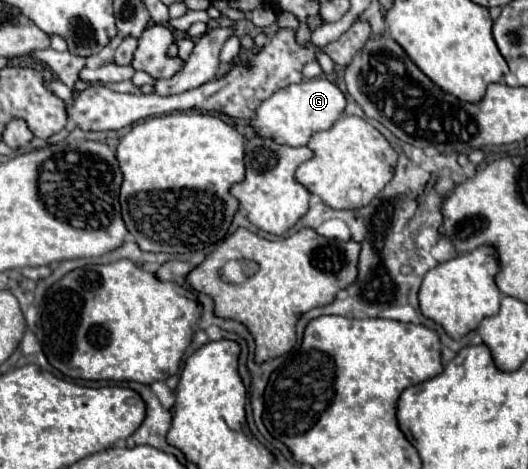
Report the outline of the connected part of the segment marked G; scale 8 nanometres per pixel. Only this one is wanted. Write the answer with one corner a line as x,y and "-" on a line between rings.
327,78
303,80
299,84
291,84
283,90
277,90
271,98
267,98
255,112
251,126
257,130
259,136
269,136
275,142
283,142
287,146
303,146
315,132
333,128
333,124
341,118
345,106
347,98
335,82

